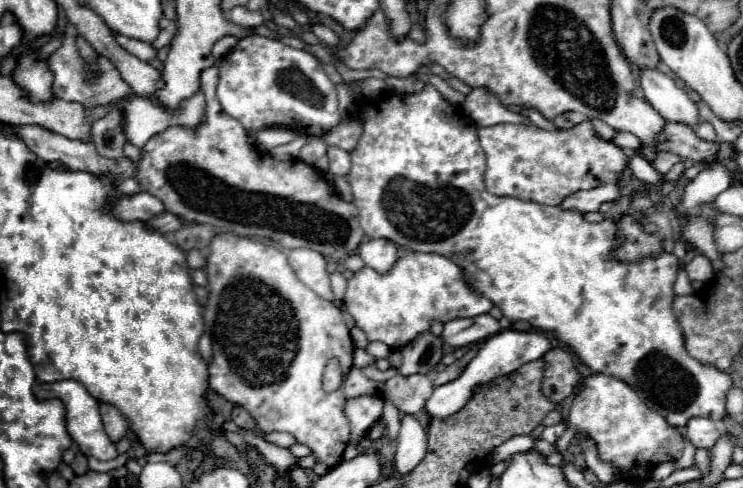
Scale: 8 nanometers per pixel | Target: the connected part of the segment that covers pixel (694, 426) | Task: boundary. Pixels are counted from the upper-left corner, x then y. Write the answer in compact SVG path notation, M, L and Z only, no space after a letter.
M692 417L686 423L686 437L694 443L694 447L710 449L716 443L716 439L720 437L720 431L712 419Z

